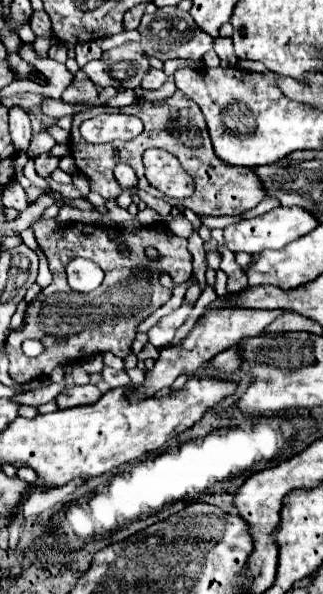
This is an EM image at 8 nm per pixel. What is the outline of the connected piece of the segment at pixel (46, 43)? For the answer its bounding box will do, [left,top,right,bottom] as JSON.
[33,37,51,59]

